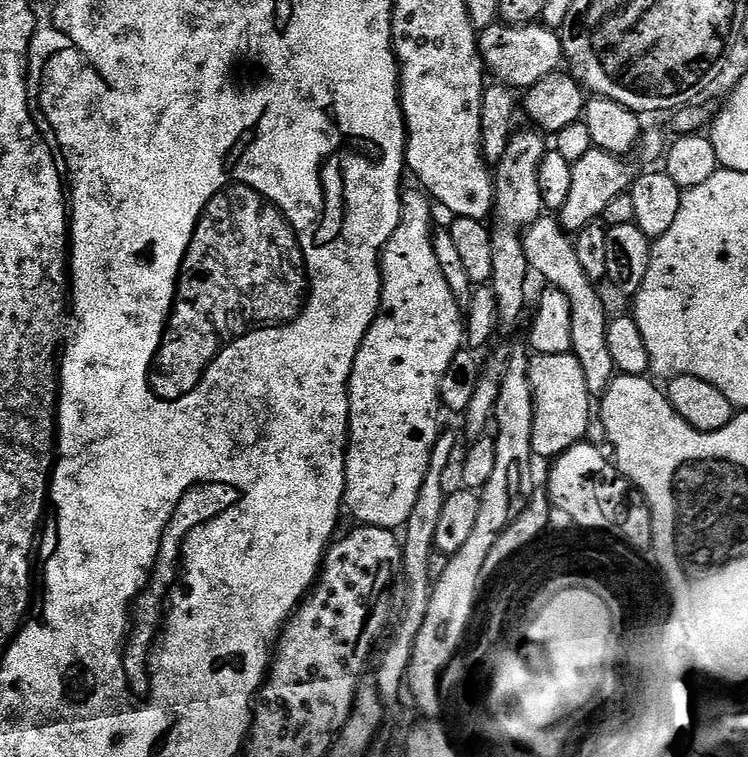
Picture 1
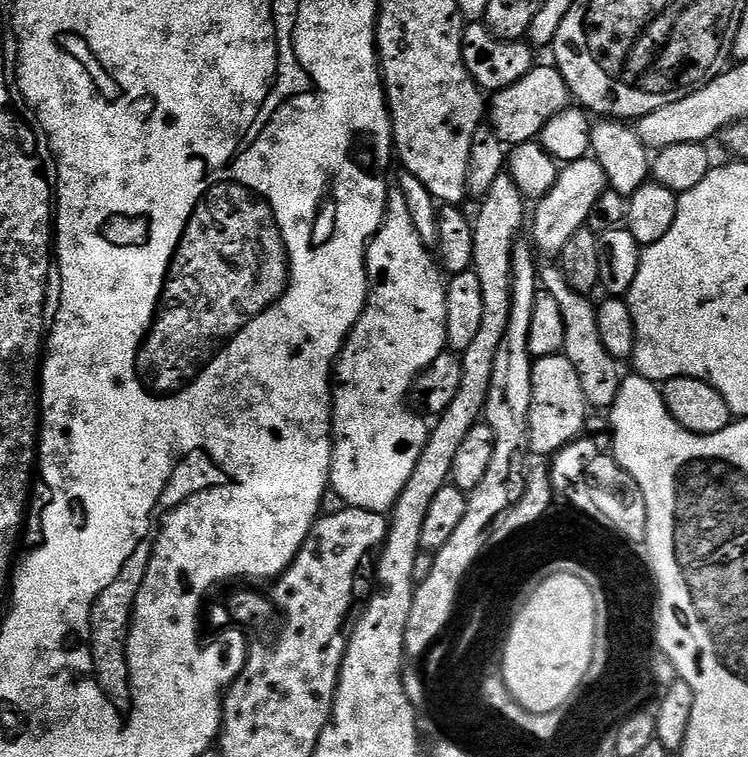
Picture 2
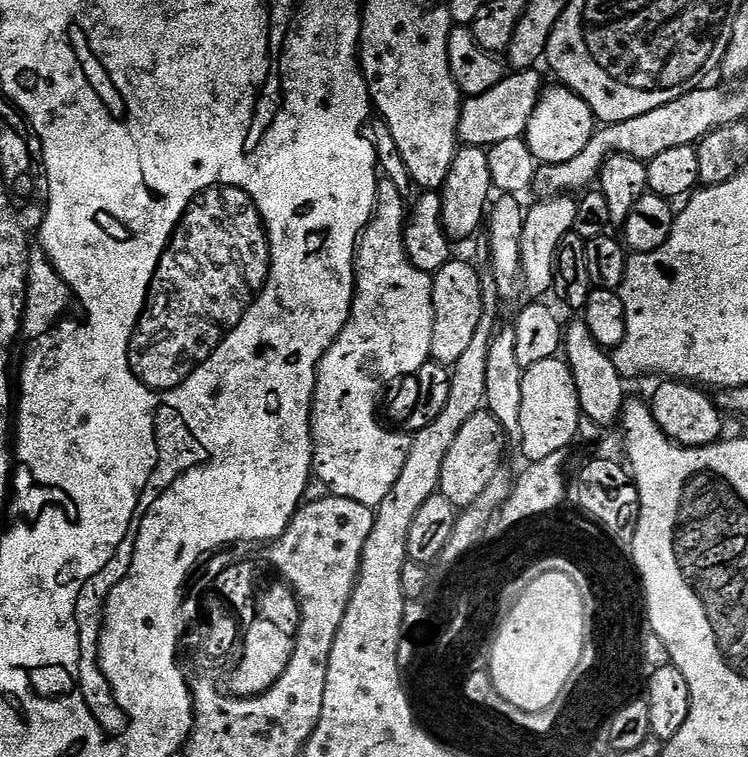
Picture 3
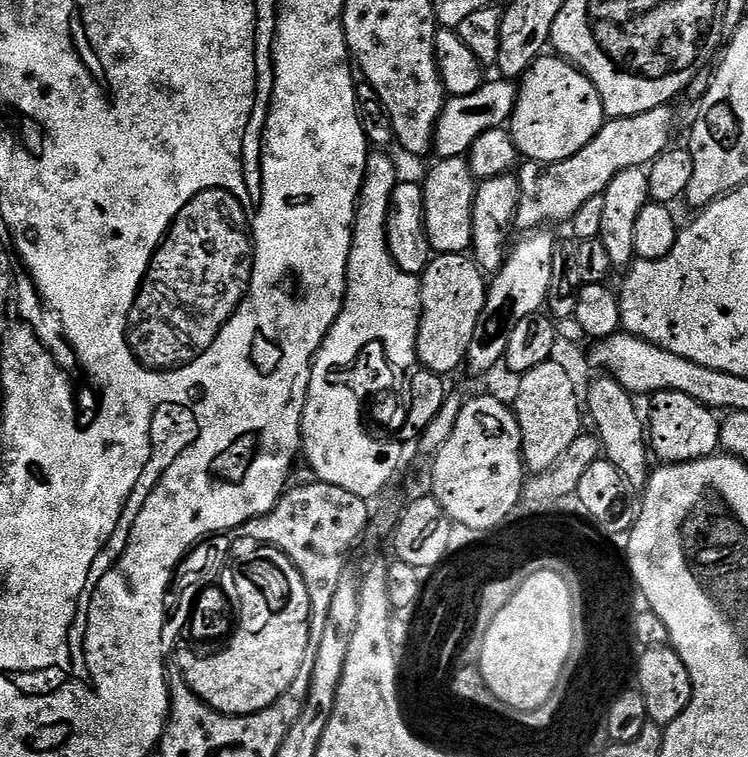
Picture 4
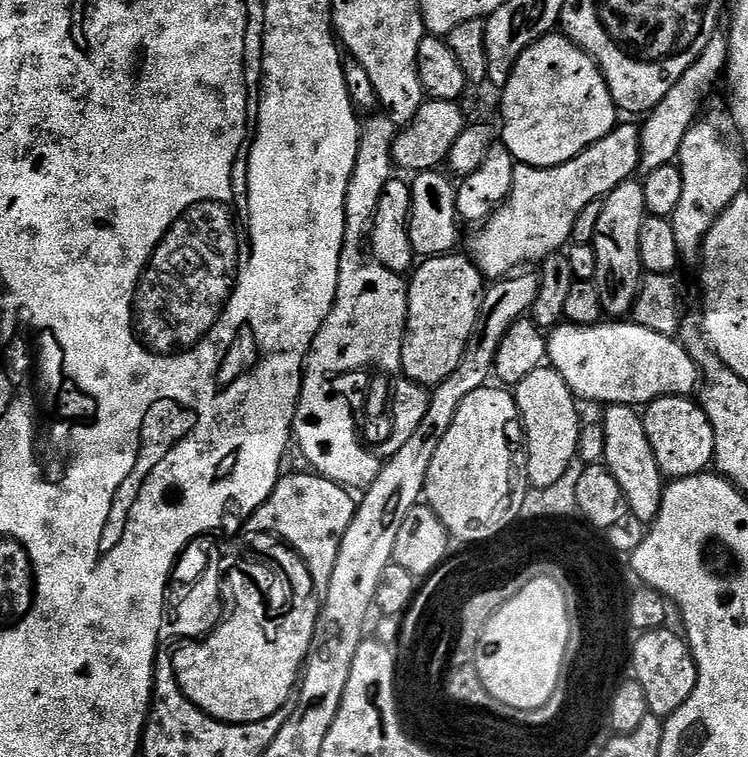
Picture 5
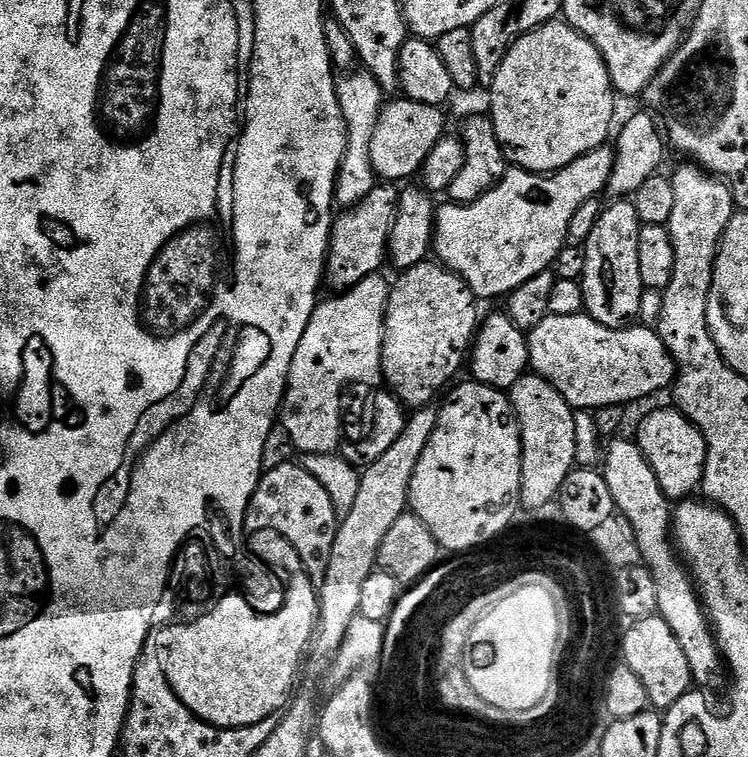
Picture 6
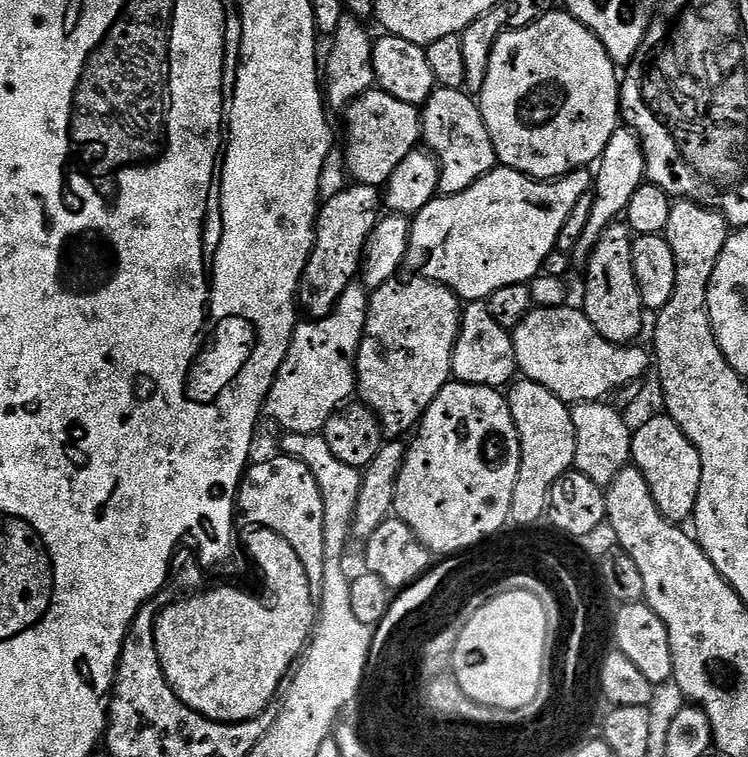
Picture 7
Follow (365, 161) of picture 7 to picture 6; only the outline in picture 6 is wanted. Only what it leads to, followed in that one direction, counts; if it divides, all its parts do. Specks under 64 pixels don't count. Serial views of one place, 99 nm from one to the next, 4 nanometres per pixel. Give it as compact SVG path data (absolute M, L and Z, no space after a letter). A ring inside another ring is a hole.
M407 98L399 99L389 99L381 108L380 116L374 126L374 136L370 142L370 162L374 166L377 177L384 182L404 182L400 180L414 175L415 172L417 175L423 169L430 150L434 150L434 146L446 135L443 111L440 108L431 108L422 102L414 102Z

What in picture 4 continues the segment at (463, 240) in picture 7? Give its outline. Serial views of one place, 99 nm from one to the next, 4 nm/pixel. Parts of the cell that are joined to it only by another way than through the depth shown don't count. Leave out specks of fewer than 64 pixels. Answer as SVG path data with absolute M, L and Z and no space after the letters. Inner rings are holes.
M665 106L637 116L609 119L598 135L585 148L578 150L578 154L556 164L521 163L518 168L520 201L515 227L536 230L541 226L552 226L548 224L556 224L559 220L571 221L573 214L582 210L582 205L590 202L590 198L603 196L610 182L622 170L644 168L657 160L673 143L672 123L676 116L672 110Z

